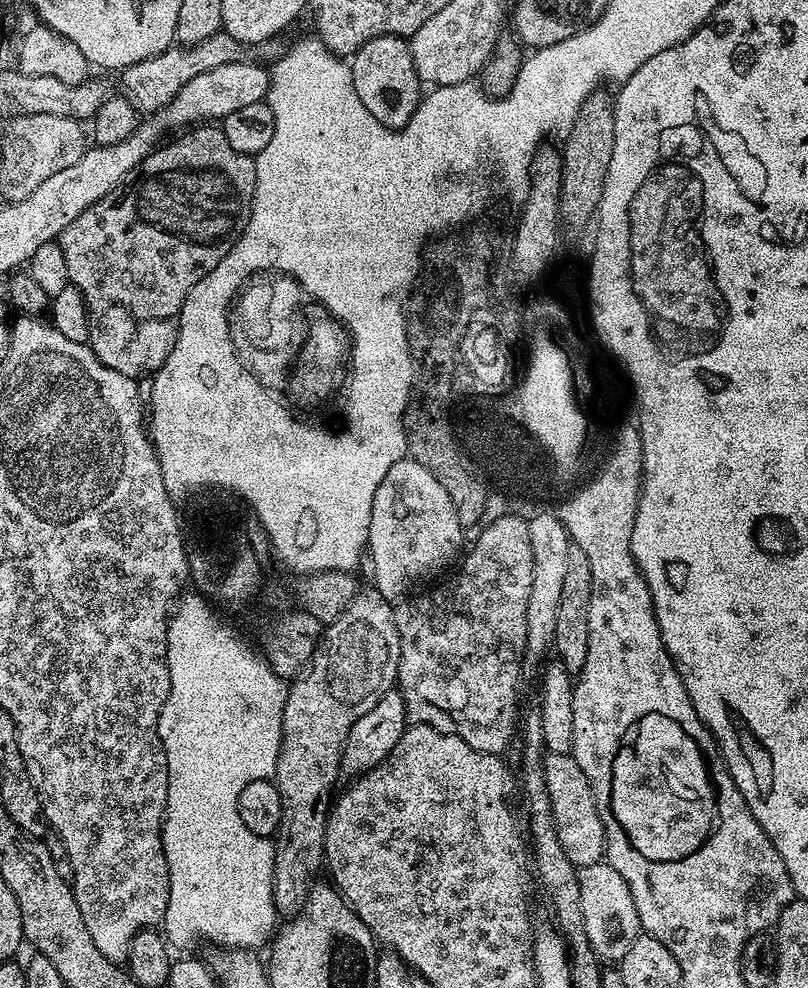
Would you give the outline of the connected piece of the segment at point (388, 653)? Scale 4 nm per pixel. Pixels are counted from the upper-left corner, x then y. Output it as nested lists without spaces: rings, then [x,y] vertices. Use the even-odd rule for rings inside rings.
[[[369,586],[355,593],[340,613],[338,618],[327,621],[323,629],[320,643],[312,656],[312,663],[303,669],[299,678],[291,681],[286,706],[284,707],[284,737],[280,747],[280,761],[276,763],[274,783],[276,791],[282,798],[282,818],[280,819],[279,841],[276,849],[276,865],[272,879],[272,897],[276,903],[276,911],[281,917],[295,917],[301,911],[314,881],[316,871],[322,868],[324,859],[324,830],[328,827],[330,800],[328,787],[332,784],[332,776],[328,767],[337,763],[342,752],[342,745],[348,731],[374,706],[380,699],[393,691],[400,661],[400,639],[396,623],[392,617],[394,608],[384,601],[385,593],[375,586]]]

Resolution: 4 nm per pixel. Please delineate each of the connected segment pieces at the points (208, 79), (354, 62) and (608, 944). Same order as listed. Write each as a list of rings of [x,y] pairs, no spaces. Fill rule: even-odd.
[[[221,62],[216,67],[208,68],[207,71],[190,78],[190,82],[186,82],[186,86],[182,86],[182,90],[178,90],[178,94],[174,94],[174,98],[170,102],[166,102],[155,112],[145,115],[143,117],[145,120],[125,140],[120,140],[117,144],[110,145],[109,148],[96,146],[92,150],[96,156],[100,156],[100,160],[104,160],[104,164],[116,164],[116,168],[137,169],[153,152],[153,146],[159,145],[163,141],[160,139],[167,132],[172,132],[175,128],[182,127],[183,124],[191,125],[198,121],[205,121],[202,119],[210,116],[223,118],[231,112],[237,112],[240,108],[259,105],[268,95],[269,83],[270,76],[265,69],[263,72],[262,69],[250,64]],[[148,140],[152,145],[148,145]]]
[[[379,36],[364,45],[351,57],[350,75],[354,90],[358,90],[358,102],[362,102],[362,106],[376,123],[385,130],[407,129],[410,118],[422,99],[422,84],[410,67],[409,45],[401,37]]]
[[[601,862],[579,869],[578,898],[582,898],[582,922],[596,959],[619,962],[626,950],[630,950],[630,946],[634,946],[634,942],[642,935],[638,906],[634,906],[634,894],[630,894],[630,886],[622,874],[618,874],[618,870]]]

